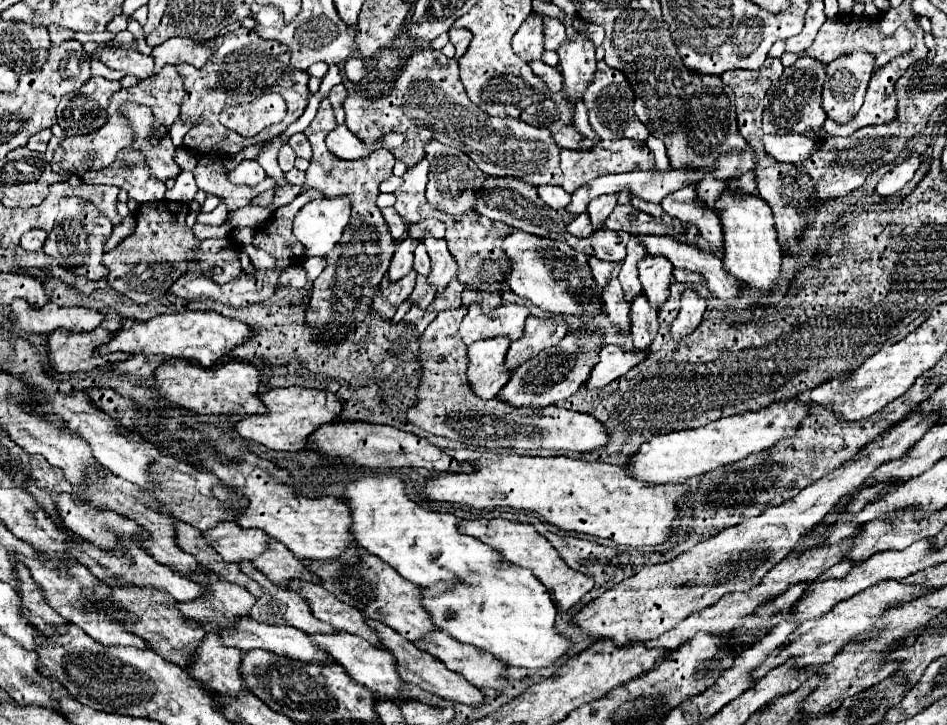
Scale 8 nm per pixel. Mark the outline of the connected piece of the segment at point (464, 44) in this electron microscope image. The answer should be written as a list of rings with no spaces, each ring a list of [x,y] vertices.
[[[450,29],[448,33],[450,33],[450,41],[452,41],[454,47],[456,47],[456,59],[460,59],[460,57],[466,53],[468,45],[470,45],[472,33],[470,33],[468,29]]]

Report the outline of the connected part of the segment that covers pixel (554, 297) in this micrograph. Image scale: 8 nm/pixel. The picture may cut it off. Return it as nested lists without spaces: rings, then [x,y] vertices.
[[[512,229],[504,237],[502,249],[512,261],[512,269],[506,277],[506,283],[516,295],[524,295],[540,309],[554,311],[554,313],[580,315],[584,321],[600,313],[602,297],[596,289],[596,281],[590,275],[586,255],[574,251],[564,241],[534,237],[520,229]]]

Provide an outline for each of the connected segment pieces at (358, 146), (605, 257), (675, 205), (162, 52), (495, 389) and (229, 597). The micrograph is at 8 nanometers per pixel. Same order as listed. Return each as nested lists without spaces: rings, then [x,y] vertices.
[[[340,125],[328,133],[326,147],[338,159],[348,159],[348,161],[362,159],[366,153],[370,153],[370,149],[366,145],[362,145],[362,141],[358,141],[358,137],[354,137],[354,133],[350,133],[346,129],[346,125]]]
[[[598,229],[592,235],[594,253],[600,261],[622,261],[622,257],[626,255],[628,239],[630,239],[630,233],[626,233],[626,231]]]
[[[688,185],[684,189],[678,189],[678,193],[664,197],[662,209],[682,223],[696,225],[700,235],[712,243],[714,253],[724,248],[724,234],[718,225],[718,215],[698,199],[696,185]]]
[[[174,37],[152,49],[154,73],[158,73],[166,63],[176,65],[178,61],[190,61],[194,67],[202,67],[206,63],[206,57],[210,57],[210,49],[206,45],[192,43],[192,39],[186,37]]]
[[[492,337],[490,341],[476,341],[468,347],[470,369],[468,381],[474,393],[482,399],[496,397],[510,381],[514,369],[506,367],[506,353],[510,347],[508,337]]]
[[[204,569],[208,575],[206,587],[208,595],[198,597],[188,603],[178,603],[176,607],[186,619],[196,619],[200,623],[212,623],[212,625],[234,625],[238,617],[248,615],[250,605],[254,605],[256,597],[224,579],[220,579],[216,573]]]

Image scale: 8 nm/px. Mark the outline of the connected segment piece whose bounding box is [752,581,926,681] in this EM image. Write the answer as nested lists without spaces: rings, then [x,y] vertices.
[[[880,581],[878,585],[838,603],[830,613],[826,613],[820,619],[814,621],[804,621],[802,625],[798,625],[794,629],[794,633],[790,633],[786,645],[778,647],[774,653],[770,653],[770,657],[766,657],[766,661],[762,661],[762,665],[758,665],[758,669],[754,669],[754,681],[760,681],[768,671],[772,671],[774,667],[780,667],[784,663],[788,663],[790,659],[794,659],[794,667],[800,669],[804,665],[822,665],[822,663],[830,663],[832,657],[838,653],[838,649],[842,649],[844,645],[850,643],[852,637],[864,635],[890,607],[898,607],[904,605],[906,601],[912,601],[918,595],[924,595],[926,589],[918,589],[916,585],[908,587],[900,581]]]

